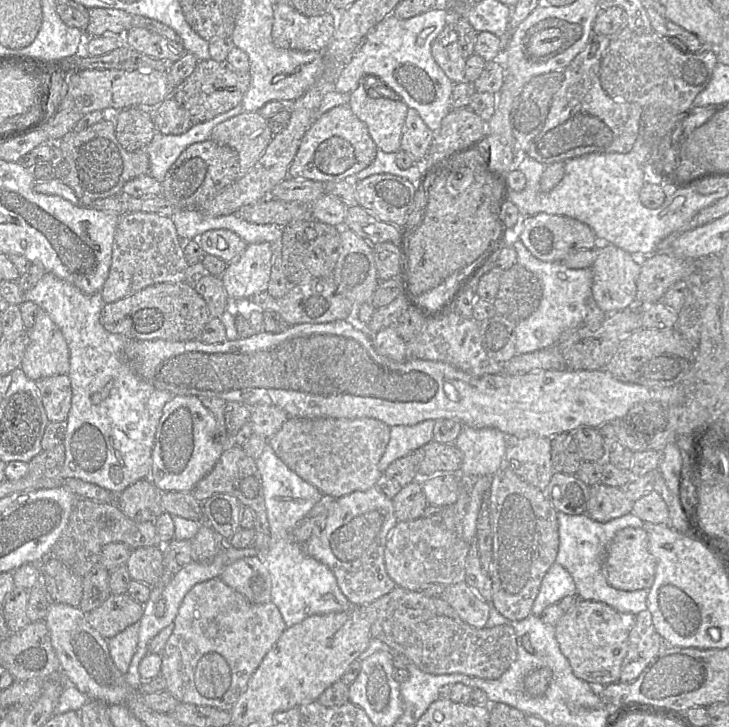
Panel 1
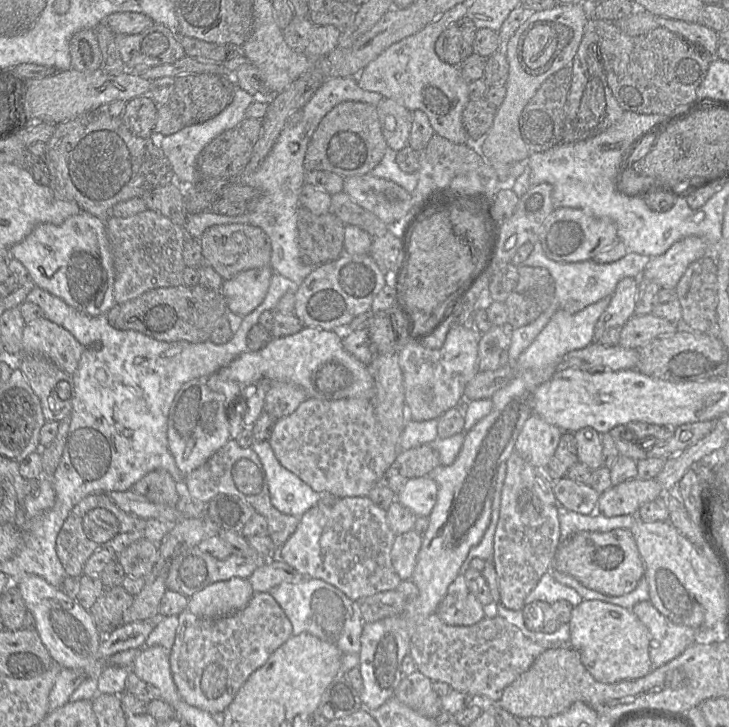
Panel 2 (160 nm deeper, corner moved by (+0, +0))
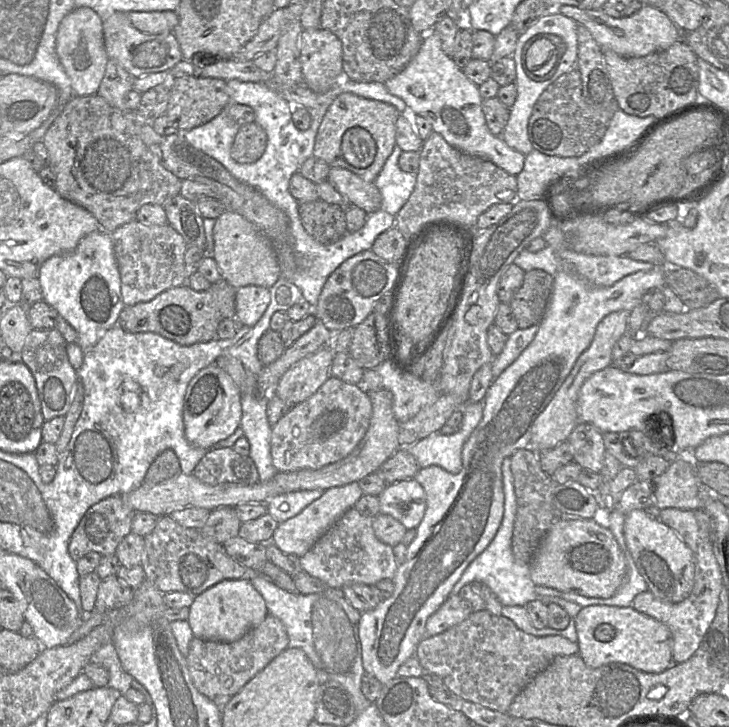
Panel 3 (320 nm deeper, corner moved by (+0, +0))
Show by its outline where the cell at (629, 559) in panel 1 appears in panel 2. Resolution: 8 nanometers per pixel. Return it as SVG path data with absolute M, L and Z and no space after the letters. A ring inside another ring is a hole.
M628 529L573 534L560 542L552 569L571 575L586 588L614 597L632 592L645 575L645 564Z

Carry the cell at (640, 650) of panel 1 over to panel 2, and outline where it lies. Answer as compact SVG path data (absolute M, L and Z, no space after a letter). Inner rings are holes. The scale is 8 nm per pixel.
M650 600L637 603L631 610L650 632L649 656L652 669L659 668L679 656L695 642L696 631L693 628L673 623Z

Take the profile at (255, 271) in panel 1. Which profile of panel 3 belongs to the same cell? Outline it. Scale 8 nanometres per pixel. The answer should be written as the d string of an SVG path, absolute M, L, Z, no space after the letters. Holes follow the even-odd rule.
M255 285L238 288L235 297L235 317L245 326L254 326L267 309L270 299L268 288Z

